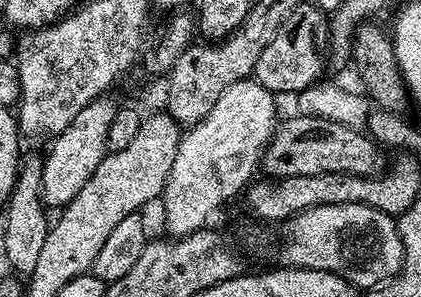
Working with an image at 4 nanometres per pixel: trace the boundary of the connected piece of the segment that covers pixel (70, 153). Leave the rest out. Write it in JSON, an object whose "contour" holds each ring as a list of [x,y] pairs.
{"contour":[[[104,96],[93,100],[77,116],[73,116],[73,124],[65,128],[65,132],[55,135],[50,143],[51,151],[46,151],[43,160],[43,201],[48,207],[62,208],[68,206],[85,188],[85,180],[97,172],[97,164],[107,155],[107,141],[109,140],[109,124],[113,124],[113,116],[117,109],[117,102],[111,96]]]}

